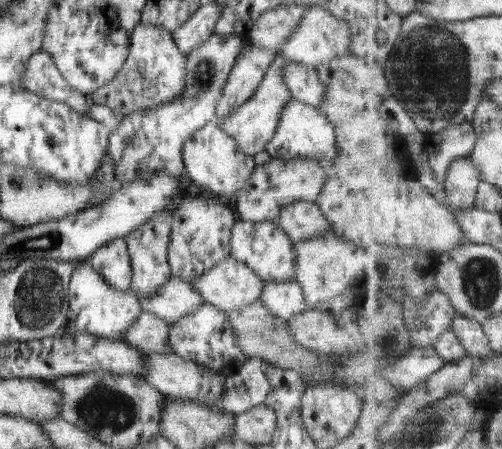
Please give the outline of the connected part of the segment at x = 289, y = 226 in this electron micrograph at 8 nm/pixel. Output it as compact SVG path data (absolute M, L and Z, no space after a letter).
M305 200L284 205L279 218L276 218L276 224L284 229L293 243L310 240L319 234L325 234L327 230L334 232L320 207L315 202Z

